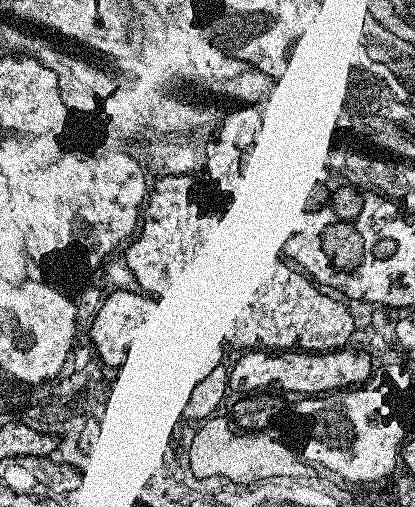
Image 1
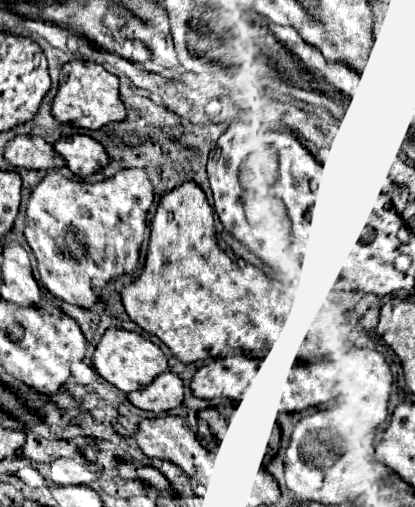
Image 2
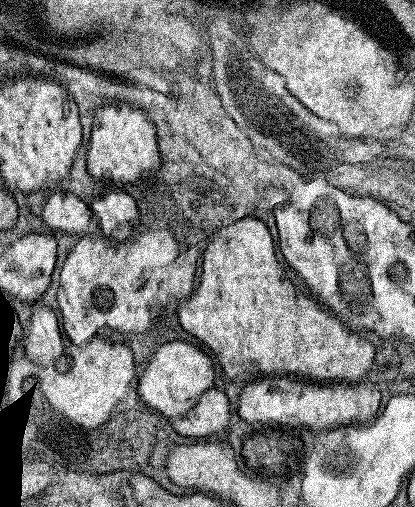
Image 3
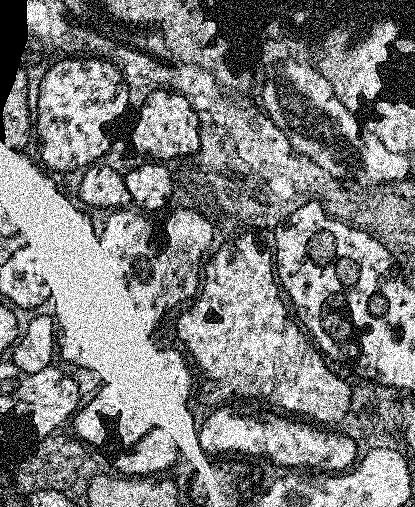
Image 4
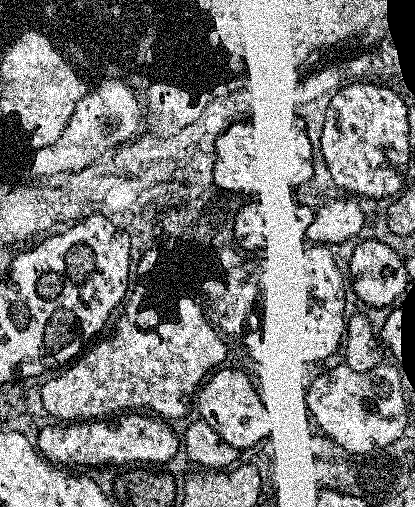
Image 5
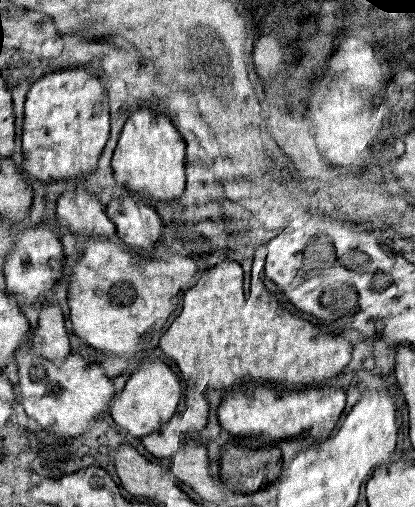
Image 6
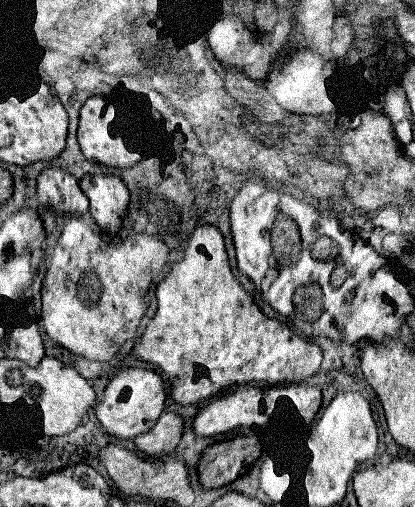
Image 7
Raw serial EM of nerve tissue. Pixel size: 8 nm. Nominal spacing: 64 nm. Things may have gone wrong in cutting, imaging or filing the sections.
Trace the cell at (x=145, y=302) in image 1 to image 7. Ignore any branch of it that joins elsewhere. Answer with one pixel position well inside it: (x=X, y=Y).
(x=134, y=403)

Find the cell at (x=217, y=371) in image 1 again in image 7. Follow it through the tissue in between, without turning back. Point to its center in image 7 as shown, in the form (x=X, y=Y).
(x=164, y=437)

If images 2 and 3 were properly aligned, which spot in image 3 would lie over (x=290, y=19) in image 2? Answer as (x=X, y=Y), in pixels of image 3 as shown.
(x=331, y=113)

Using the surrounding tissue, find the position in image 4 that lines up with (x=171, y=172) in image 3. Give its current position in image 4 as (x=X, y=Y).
(x=208, y=155)

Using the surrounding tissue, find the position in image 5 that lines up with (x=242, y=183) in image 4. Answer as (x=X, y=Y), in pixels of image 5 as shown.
(x=168, y=198)

